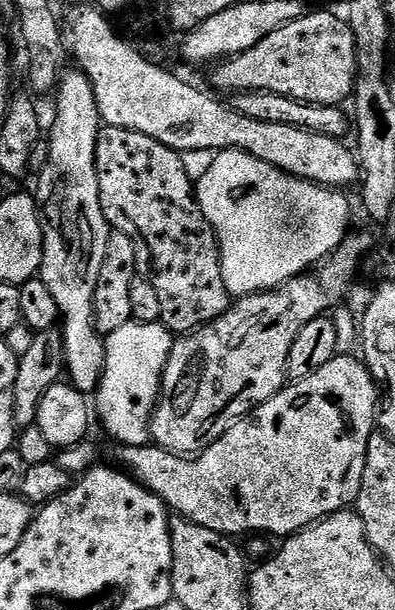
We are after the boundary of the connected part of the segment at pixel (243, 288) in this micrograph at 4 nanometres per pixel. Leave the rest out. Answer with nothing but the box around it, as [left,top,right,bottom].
[195,150,350,299]

